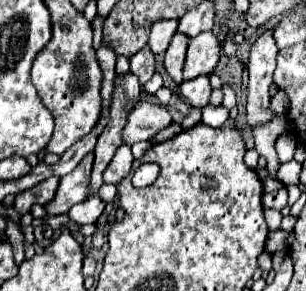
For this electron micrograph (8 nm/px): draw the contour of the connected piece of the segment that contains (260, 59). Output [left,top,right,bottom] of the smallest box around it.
[248,31,278,125]

